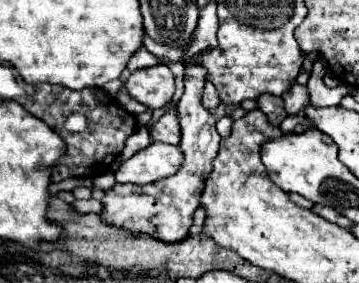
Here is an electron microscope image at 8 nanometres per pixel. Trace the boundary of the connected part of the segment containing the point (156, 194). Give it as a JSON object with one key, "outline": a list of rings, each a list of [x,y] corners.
{"outline":[[[192,61],[188,67],[188,79],[184,83],[184,95],[176,105],[180,133],[182,133],[180,145],[178,145],[184,155],[182,169],[178,169],[174,177],[166,177],[162,181],[154,181],[144,187],[114,185],[110,191],[106,191],[106,197],[102,199],[104,221],[126,227],[134,233],[138,231],[150,237],[158,237],[160,241],[166,241],[166,243],[182,241],[188,235],[188,229],[192,225],[192,215],[200,207],[198,195],[202,191],[202,183],[206,179],[206,173],[212,171],[212,159],[218,153],[218,143],[220,143],[220,135],[216,131],[216,119],[198,101],[204,87],[204,75],[206,71],[200,67],[194,67],[194,61]]]}

